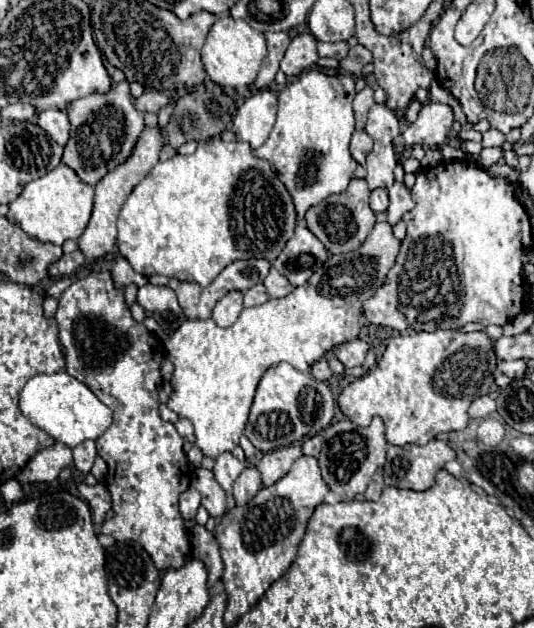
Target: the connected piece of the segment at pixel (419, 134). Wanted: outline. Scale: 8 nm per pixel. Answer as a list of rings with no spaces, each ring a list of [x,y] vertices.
[[[427,102],[421,106],[419,118],[407,126],[407,130],[401,134],[403,146],[421,144],[423,148],[435,148],[441,146],[447,138],[447,130],[451,130],[455,118],[453,110],[447,104],[435,104]]]

